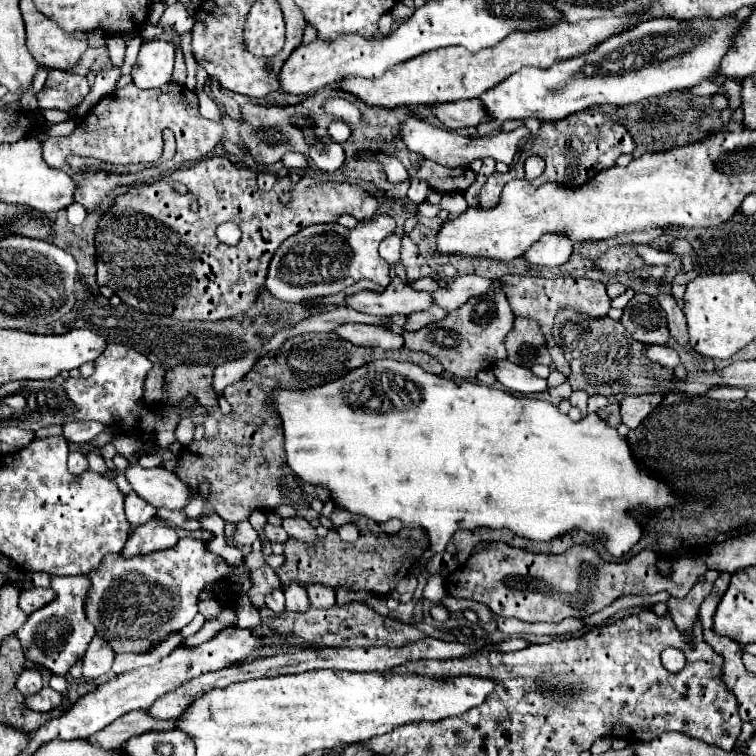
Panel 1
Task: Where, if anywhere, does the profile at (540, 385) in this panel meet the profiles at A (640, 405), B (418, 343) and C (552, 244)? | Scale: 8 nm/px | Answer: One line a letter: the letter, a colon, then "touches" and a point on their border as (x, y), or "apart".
A: apart
B: touches (498, 361)
C: apart

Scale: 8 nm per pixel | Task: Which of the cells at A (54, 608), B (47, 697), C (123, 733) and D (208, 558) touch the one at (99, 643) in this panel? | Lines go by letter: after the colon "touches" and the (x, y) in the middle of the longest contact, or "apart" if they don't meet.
A: touches (87, 646)
B: apart
C: apart
D: touches (102, 636)

